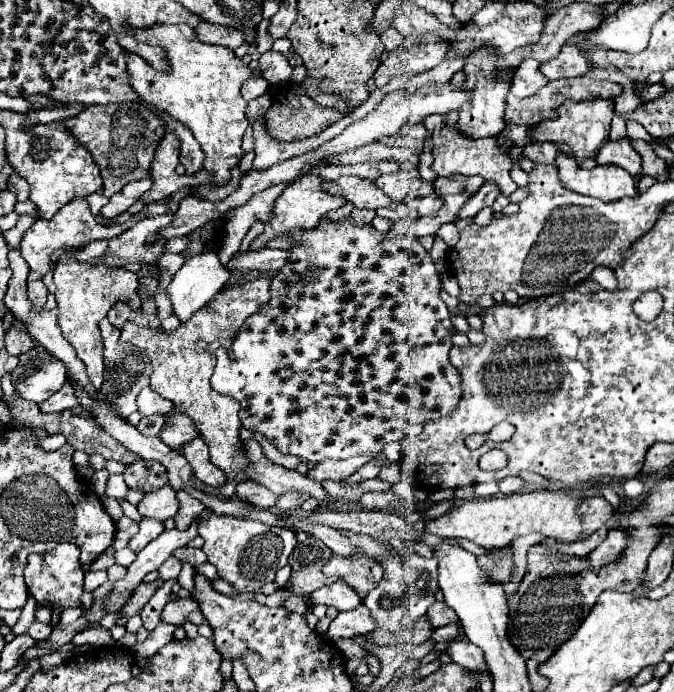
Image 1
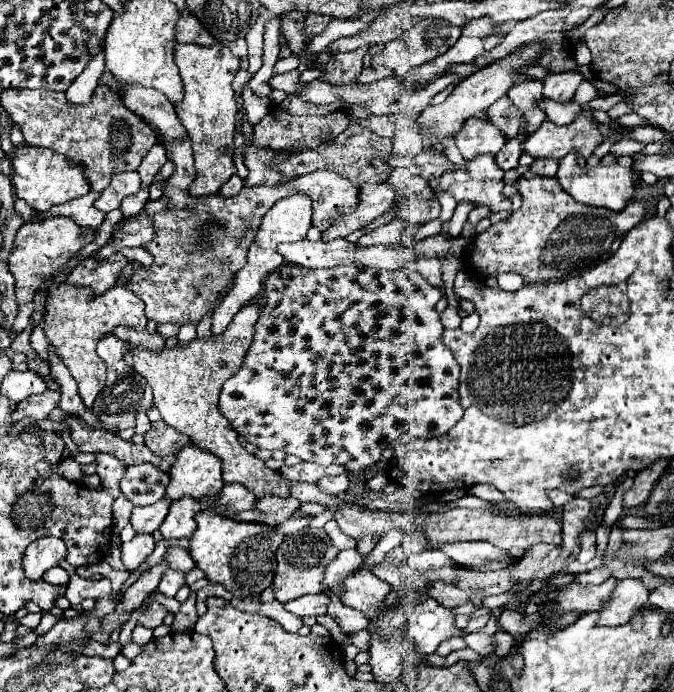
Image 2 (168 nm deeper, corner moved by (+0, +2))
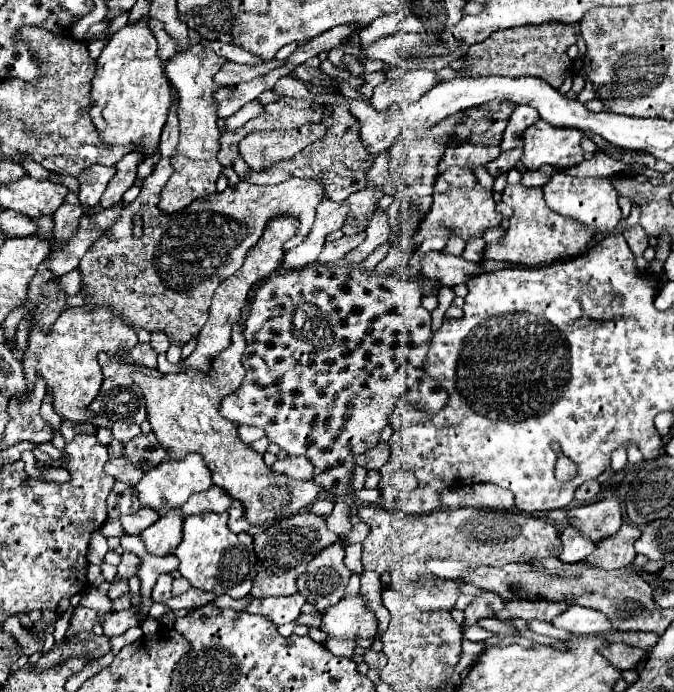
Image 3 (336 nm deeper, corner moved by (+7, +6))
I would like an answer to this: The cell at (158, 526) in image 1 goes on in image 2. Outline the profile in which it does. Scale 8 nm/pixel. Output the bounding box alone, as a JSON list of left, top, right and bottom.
[122,534,154,572]

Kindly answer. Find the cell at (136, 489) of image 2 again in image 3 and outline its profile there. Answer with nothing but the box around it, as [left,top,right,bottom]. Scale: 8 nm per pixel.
[107,482,141,518]

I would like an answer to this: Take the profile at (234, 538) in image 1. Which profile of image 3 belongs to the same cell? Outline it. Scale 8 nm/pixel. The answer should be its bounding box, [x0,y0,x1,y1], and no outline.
[175,512,257,600]

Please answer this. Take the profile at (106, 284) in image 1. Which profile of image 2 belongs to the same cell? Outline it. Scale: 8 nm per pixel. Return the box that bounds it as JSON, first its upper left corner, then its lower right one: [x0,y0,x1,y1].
[44,282,146,408]

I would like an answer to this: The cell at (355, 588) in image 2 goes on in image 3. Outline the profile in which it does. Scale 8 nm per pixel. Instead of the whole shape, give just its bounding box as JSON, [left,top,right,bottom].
[323,592,377,638]

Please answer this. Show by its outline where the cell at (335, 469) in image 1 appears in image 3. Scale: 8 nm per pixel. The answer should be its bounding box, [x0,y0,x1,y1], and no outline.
[271,458,313,480]

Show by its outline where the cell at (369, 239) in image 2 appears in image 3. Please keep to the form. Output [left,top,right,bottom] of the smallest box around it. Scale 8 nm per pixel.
[317,230,367,264]

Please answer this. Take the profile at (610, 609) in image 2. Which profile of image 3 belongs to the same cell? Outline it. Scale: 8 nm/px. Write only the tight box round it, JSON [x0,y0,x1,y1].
[553,606,611,634]

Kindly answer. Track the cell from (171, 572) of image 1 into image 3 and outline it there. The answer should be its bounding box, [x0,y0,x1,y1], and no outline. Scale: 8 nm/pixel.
[153,574,173,602]

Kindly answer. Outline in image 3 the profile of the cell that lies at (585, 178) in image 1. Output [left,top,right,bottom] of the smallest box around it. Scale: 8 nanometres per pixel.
[543,172,621,232]

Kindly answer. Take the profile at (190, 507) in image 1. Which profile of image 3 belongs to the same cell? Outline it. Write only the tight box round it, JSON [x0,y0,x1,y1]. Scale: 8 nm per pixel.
[141,508,183,556]

